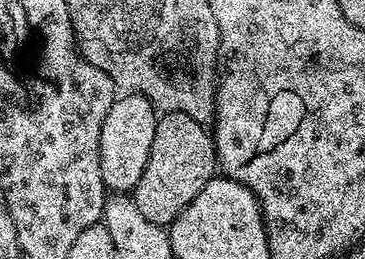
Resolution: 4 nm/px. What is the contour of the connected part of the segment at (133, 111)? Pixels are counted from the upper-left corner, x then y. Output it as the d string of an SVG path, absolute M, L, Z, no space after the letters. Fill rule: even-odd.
M122 94L108 110L100 133L100 174L110 194L130 194L148 166L148 154L152 150L152 138L156 134L159 113L151 100L143 96Z

